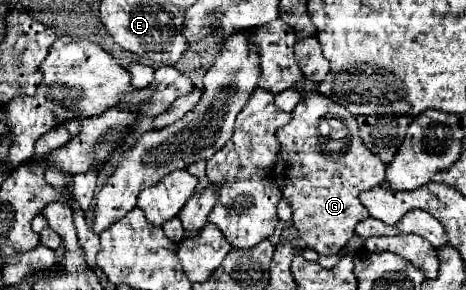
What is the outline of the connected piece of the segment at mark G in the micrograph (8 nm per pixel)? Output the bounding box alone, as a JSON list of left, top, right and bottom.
[275,77,385,255]

